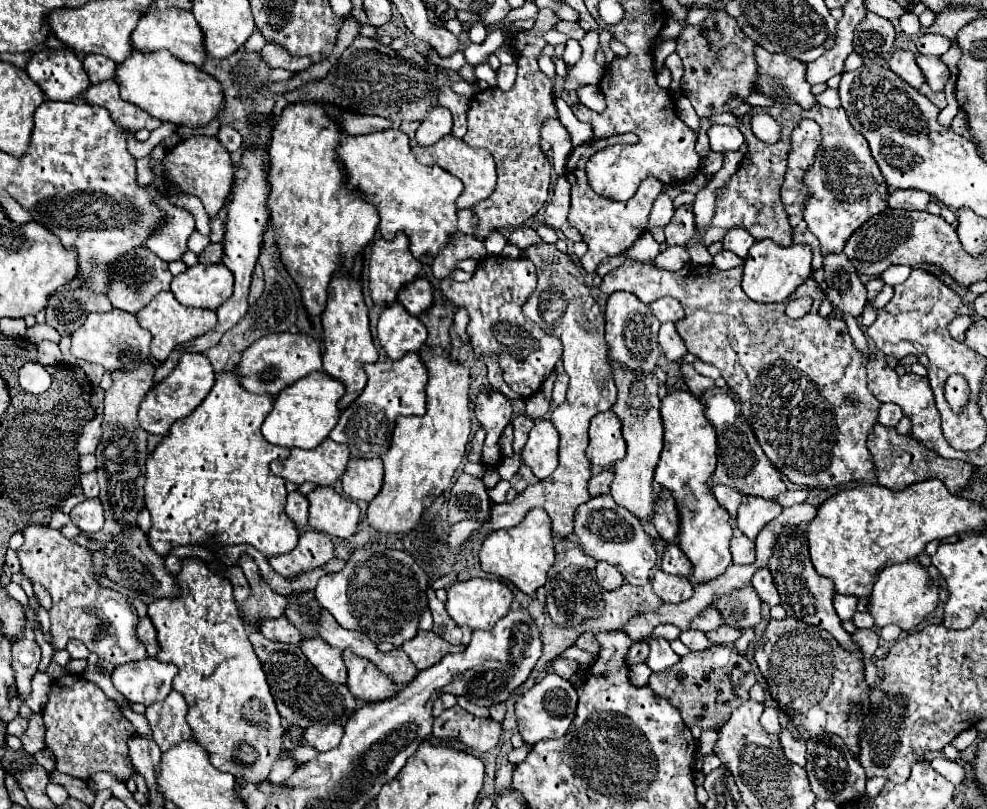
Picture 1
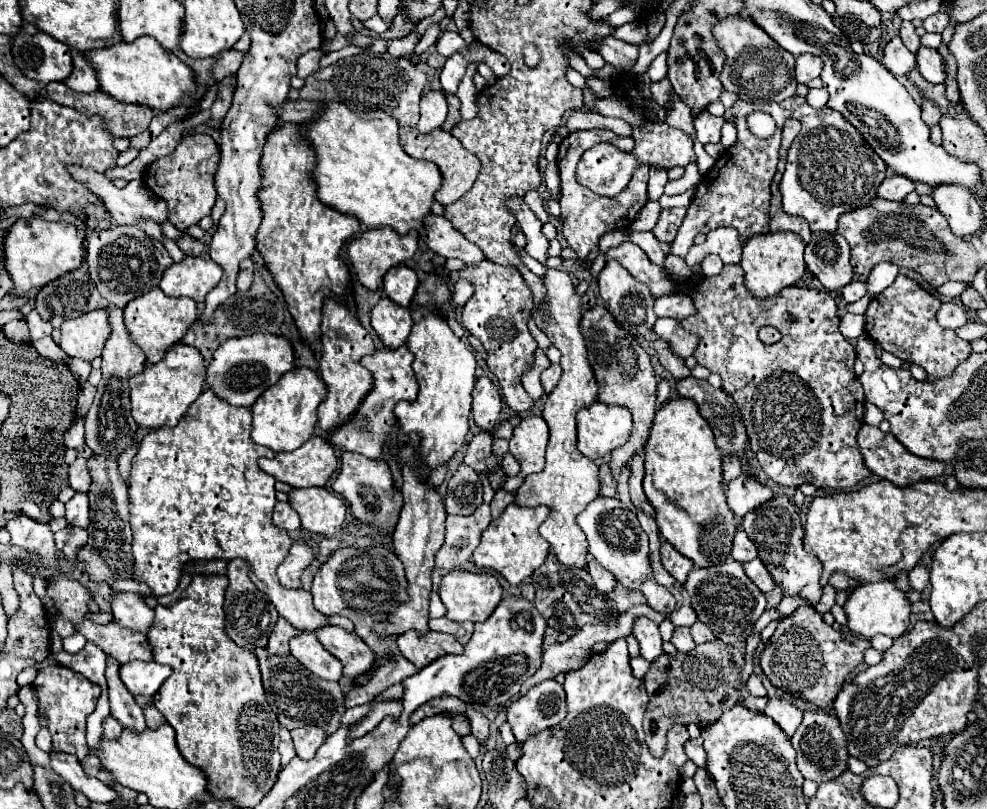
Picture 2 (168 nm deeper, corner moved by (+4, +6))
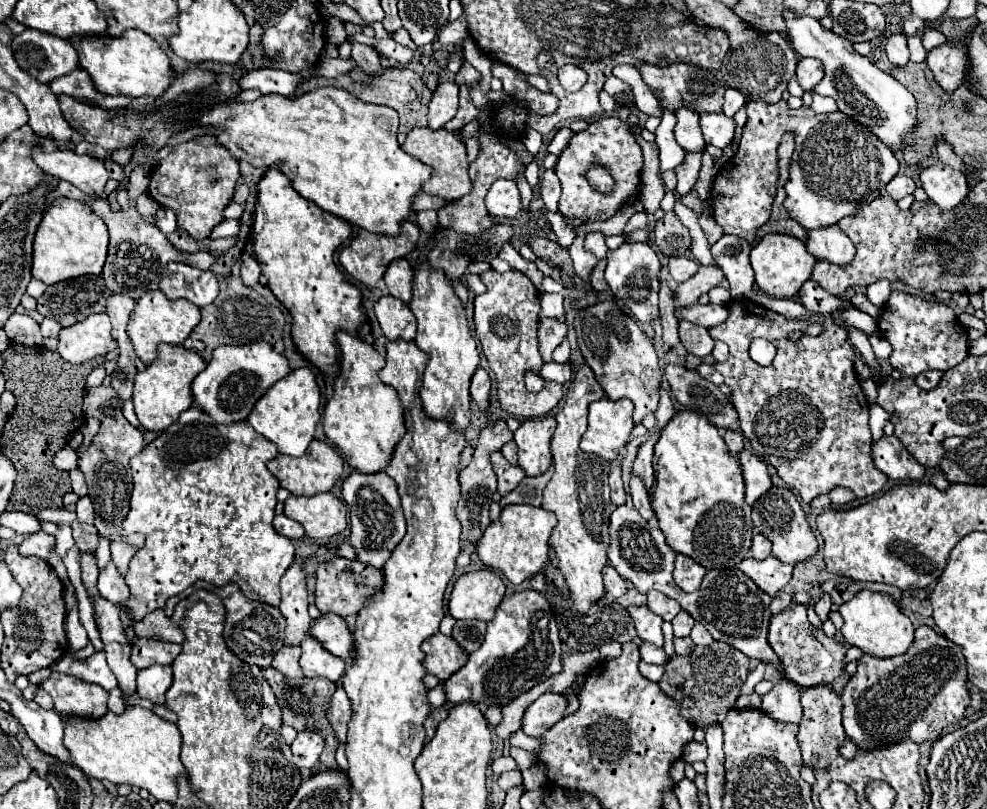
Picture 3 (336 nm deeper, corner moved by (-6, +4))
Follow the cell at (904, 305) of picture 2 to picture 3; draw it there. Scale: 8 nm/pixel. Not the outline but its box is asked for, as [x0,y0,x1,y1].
[878,292,968,378]

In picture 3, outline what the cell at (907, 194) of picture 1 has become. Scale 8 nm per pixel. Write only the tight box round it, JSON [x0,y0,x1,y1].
[884,174,916,200]

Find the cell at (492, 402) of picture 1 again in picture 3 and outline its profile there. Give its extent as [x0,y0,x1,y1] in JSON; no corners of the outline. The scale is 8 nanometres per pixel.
[470,368,490,408]

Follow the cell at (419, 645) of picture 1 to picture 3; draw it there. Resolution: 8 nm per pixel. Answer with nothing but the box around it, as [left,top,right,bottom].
[422,632,468,680]

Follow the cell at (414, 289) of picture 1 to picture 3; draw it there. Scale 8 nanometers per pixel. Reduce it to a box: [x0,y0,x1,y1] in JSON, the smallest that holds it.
[384,258,412,302]

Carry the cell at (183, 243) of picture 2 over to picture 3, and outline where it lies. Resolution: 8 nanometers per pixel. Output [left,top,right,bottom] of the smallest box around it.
[166,228,200,252]

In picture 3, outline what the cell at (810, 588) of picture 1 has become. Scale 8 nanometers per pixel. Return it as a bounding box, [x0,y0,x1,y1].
[752,486,818,564]

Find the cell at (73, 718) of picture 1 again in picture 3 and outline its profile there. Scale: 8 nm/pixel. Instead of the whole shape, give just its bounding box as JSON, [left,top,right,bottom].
[42,672,108,718]

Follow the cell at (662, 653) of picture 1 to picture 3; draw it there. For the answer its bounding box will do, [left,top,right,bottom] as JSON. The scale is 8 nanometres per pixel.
[628,606,664,646]

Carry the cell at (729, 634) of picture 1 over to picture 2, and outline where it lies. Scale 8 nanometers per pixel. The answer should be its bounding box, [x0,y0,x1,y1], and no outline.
[690,622,716,644]

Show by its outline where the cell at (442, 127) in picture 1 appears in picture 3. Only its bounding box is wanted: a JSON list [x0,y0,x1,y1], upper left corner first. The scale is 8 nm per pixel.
[428,82,458,128]

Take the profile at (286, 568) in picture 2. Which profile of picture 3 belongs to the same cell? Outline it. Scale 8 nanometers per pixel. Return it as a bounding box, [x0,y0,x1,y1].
[278,564,310,646]

